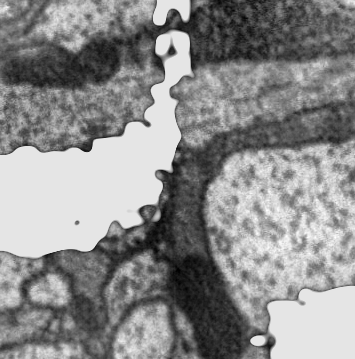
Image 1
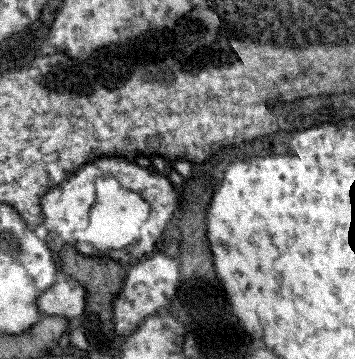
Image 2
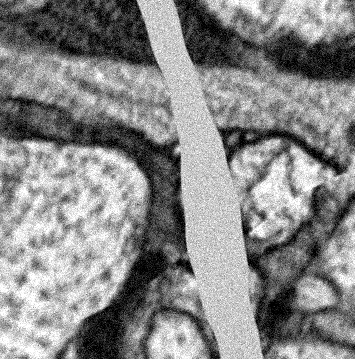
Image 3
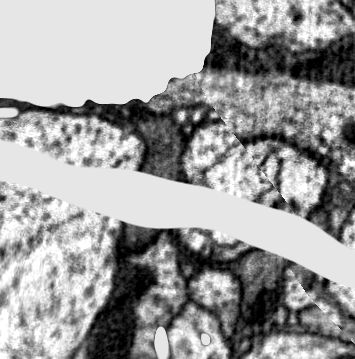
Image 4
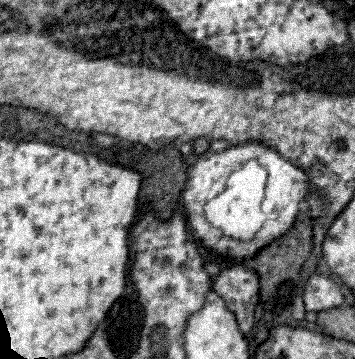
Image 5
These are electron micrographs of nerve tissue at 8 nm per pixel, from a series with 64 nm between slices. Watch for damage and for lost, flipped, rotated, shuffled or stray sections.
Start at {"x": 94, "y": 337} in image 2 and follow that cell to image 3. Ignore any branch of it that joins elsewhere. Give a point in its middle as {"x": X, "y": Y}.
{"x": 279, "y": 268}

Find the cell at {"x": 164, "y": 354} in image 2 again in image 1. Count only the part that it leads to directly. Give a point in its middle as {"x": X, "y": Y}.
{"x": 141, "y": 348}

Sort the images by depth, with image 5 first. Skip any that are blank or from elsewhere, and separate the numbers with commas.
5, 4, 3, 1, 2

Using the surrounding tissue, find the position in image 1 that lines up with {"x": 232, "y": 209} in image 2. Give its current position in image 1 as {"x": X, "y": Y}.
{"x": 225, "y": 198}

